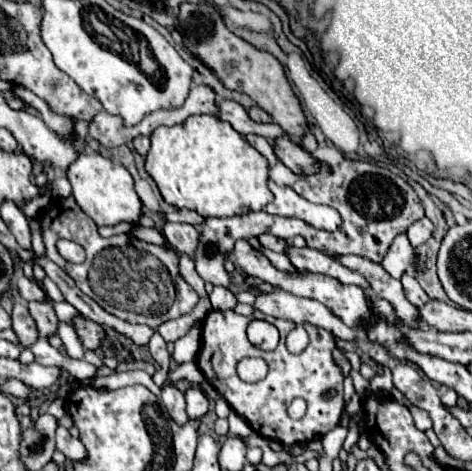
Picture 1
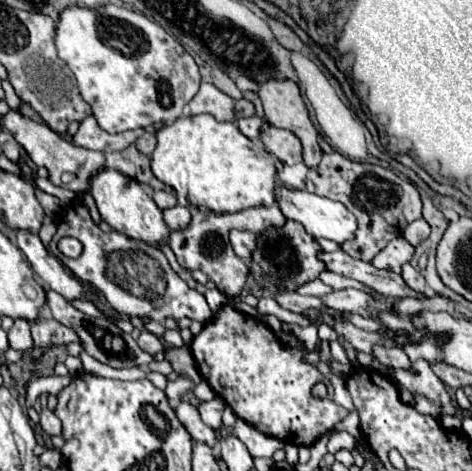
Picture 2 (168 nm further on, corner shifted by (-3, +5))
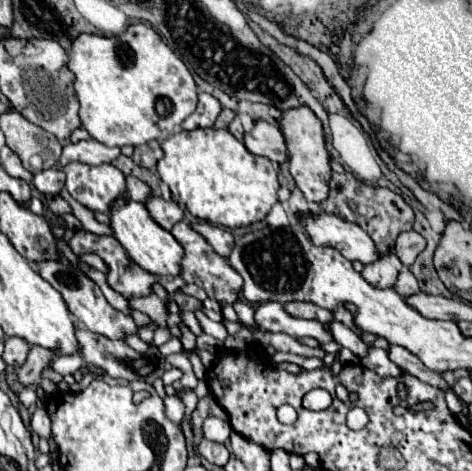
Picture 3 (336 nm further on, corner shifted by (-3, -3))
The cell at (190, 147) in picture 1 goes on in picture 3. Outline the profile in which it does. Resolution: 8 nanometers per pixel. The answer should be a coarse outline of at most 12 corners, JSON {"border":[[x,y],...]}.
{"border":[[229,130],[179,132],[173,200],[225,228],[261,222],[277,170]]}

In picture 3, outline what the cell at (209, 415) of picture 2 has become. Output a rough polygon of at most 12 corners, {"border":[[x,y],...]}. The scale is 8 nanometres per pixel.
{"border":[[221,418],[203,422],[203,436],[211,442],[227,442],[231,426]]}

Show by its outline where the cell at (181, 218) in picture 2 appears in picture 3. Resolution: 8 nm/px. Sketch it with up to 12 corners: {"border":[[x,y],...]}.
{"border":[[155,194],[145,200],[151,218],[171,230],[183,218],[177,202]]}

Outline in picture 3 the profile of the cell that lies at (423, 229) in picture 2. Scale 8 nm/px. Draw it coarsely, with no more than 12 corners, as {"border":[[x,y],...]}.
{"border":[[415,230],[399,234],[393,252],[411,266],[425,248]]}

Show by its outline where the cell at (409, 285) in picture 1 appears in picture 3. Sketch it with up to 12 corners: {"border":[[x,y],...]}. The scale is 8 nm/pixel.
{"border":[[401,272],[395,290],[401,296],[419,294],[417,278]]}

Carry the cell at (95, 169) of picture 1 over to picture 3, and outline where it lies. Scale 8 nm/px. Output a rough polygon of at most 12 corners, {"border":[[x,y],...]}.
{"border":[[115,200],[113,236],[153,276],[181,276],[181,244],[143,202]]}

